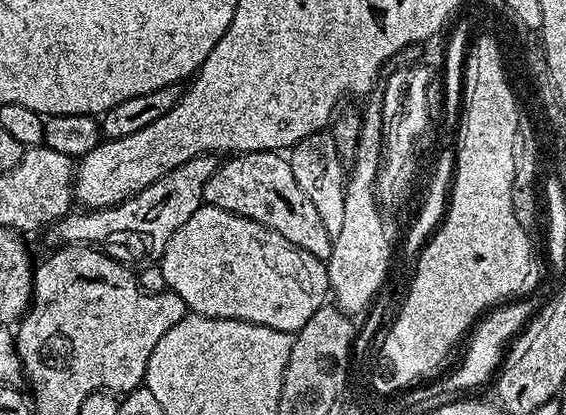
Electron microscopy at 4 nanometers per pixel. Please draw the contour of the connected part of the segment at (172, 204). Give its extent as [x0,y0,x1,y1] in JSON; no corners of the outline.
[52,154,219,266]

